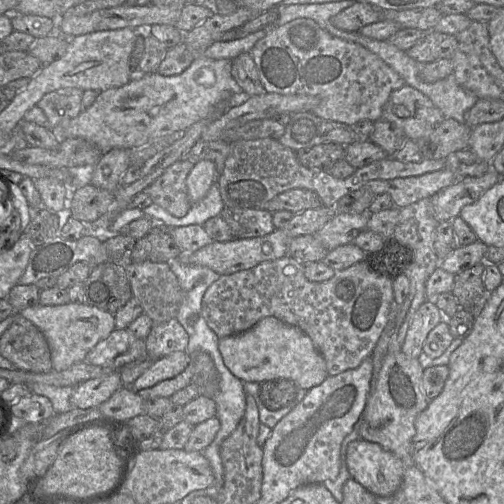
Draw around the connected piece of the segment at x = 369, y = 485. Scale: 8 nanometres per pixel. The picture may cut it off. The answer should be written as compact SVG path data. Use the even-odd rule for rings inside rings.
M357 439L349 443L346 464L352 479L377 496L393 495L403 482L402 460L375 442Z

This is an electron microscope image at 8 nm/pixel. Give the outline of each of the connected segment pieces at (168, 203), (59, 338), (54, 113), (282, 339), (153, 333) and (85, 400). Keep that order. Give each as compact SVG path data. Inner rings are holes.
M188 158L176 161L166 168L144 192L151 197L153 203L161 206L171 215L184 216L191 207L186 179L194 165L195 163Z
M69 302L63 305L36 304L18 311L31 321L45 336L51 353L53 370L62 371L84 361L88 352L115 328L113 314L86 303Z
M62 88L45 94L36 106L45 113L48 127L55 128L62 122L77 117L83 110L84 91L80 88Z
M274 316L262 318L243 333L221 338L219 350L227 368L243 382L262 383L284 378L294 381L302 389L311 389L320 385L329 376L325 359L316 349L311 338L300 328L287 324Z
M178 319L153 324L145 339L148 357L158 359L176 351L186 351L189 335Z
M113 370L101 377L88 379L76 385L70 402L75 408L97 408L123 386L119 370Z

